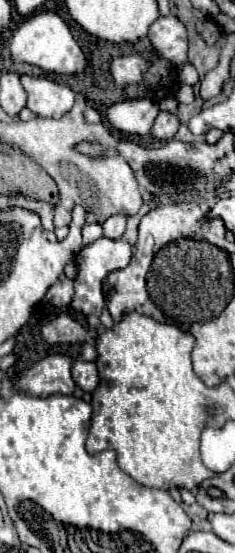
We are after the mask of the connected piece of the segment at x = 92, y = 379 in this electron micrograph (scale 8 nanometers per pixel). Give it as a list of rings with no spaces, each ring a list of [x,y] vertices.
[[[76,360],[74,368],[72,368],[72,376],[74,376],[74,382],[84,392],[94,392],[96,386],[98,386],[98,372],[96,372],[96,364],[94,362]]]

